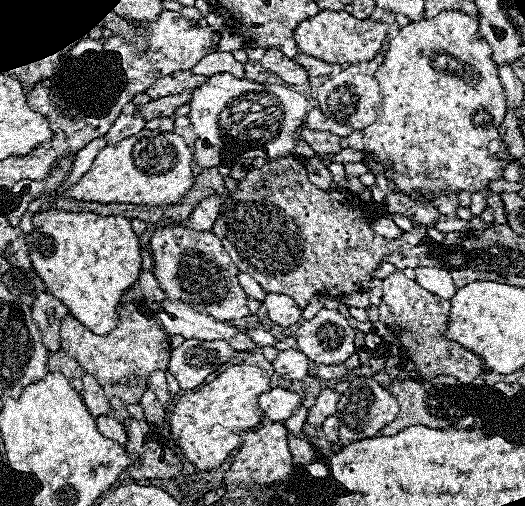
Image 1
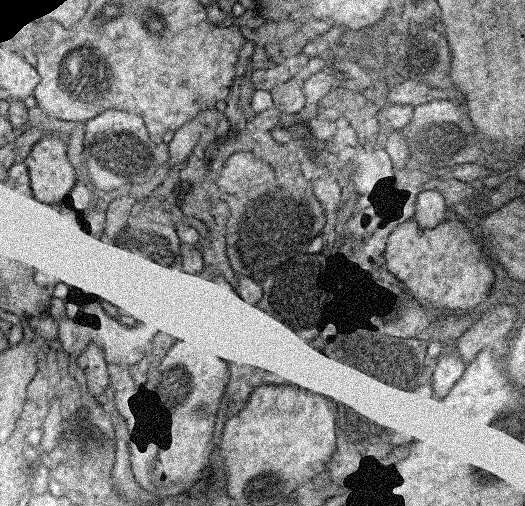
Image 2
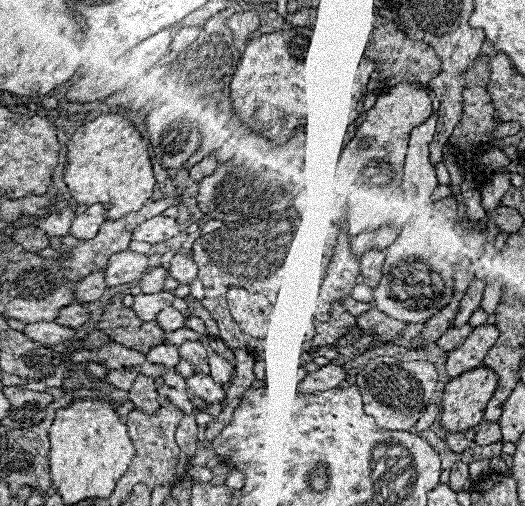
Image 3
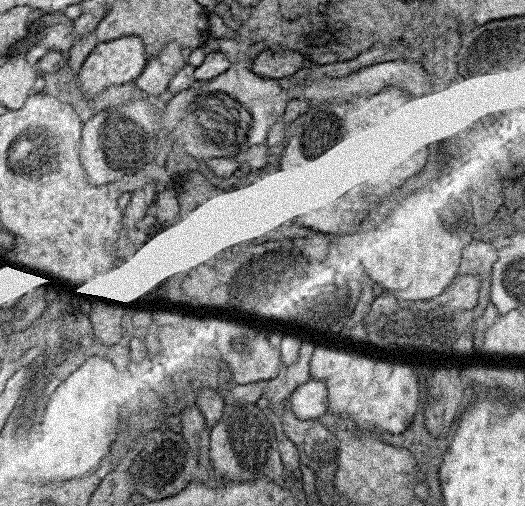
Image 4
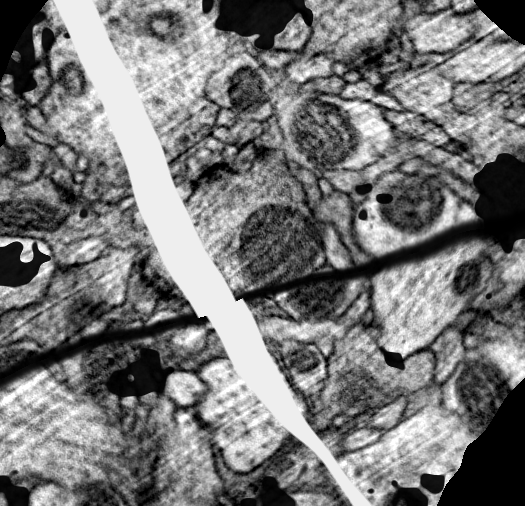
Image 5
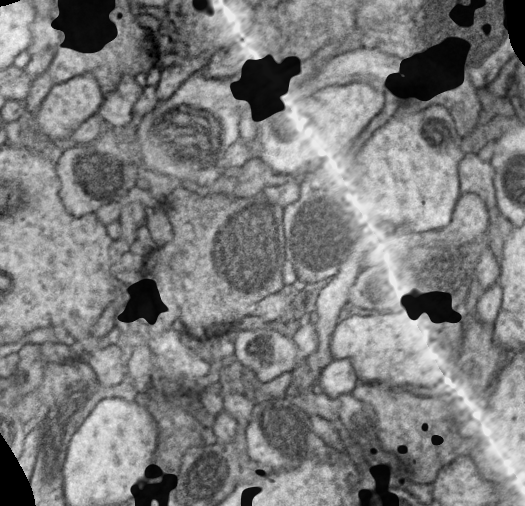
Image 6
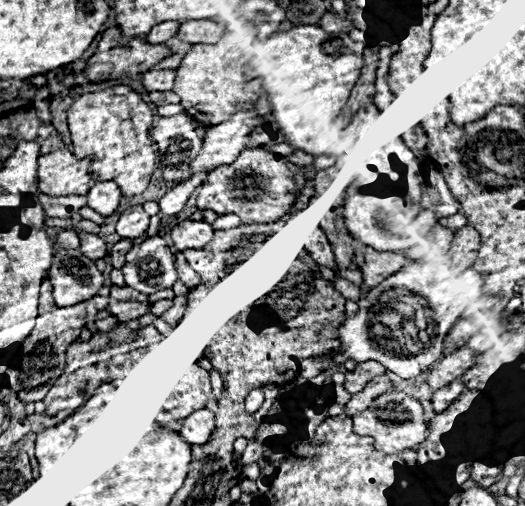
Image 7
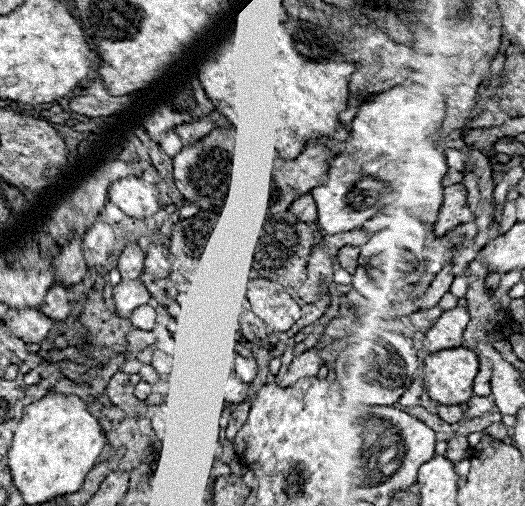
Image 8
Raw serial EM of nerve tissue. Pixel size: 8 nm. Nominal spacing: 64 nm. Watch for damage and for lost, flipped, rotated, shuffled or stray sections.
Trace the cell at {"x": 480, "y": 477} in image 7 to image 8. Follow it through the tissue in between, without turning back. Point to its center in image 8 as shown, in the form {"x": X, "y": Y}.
{"x": 459, "y": 447}

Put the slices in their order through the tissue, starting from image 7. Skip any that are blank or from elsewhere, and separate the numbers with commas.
7, 1, 5, 6, 4, 2, 3, 8

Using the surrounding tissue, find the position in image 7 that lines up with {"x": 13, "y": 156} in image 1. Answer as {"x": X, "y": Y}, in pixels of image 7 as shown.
{"x": 432, "y": 49}

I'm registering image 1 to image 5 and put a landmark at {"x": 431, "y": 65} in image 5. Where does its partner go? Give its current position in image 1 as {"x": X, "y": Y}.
{"x": 178, "y": 15}

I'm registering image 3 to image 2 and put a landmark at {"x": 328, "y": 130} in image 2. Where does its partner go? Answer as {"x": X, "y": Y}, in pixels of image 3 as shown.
{"x": 165, "y": 313}

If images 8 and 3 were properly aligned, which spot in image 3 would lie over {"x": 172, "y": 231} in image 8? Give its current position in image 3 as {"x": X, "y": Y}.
{"x": 195, "y": 246}

